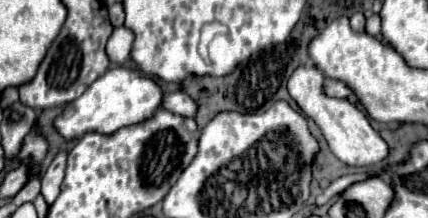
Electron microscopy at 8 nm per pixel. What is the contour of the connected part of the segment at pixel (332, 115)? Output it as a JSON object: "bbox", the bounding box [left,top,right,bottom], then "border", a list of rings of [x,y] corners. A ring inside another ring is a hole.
{"bbox":[287,63,387,167],"border":[[[313,63],[311,65],[303,65],[303,67],[297,67],[293,71],[293,75],[289,77],[289,83],[287,83],[287,89],[289,89],[289,95],[297,101],[297,105],[301,107],[301,111],[311,117],[323,131],[331,151],[343,161],[343,163],[349,163],[349,165],[355,165],[355,167],[361,167],[361,165],[373,165],[373,163],[379,163],[381,159],[387,157],[387,143],[381,139],[381,135],[369,125],[367,117],[363,111],[359,111],[353,103],[349,103],[347,99],[335,99],[335,97],[329,97],[325,93],[325,87],[323,87],[323,81],[325,81],[325,75],[321,69],[317,69]]]}

